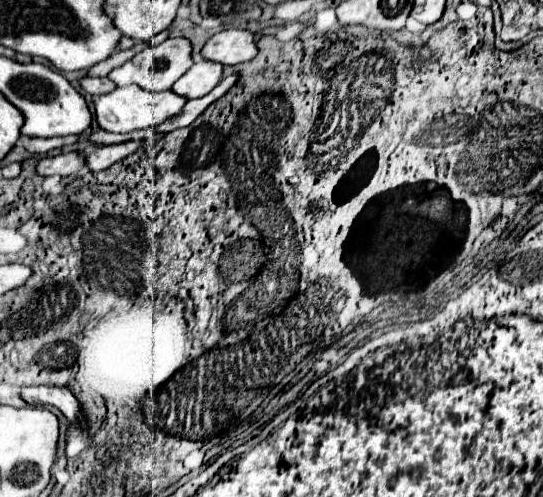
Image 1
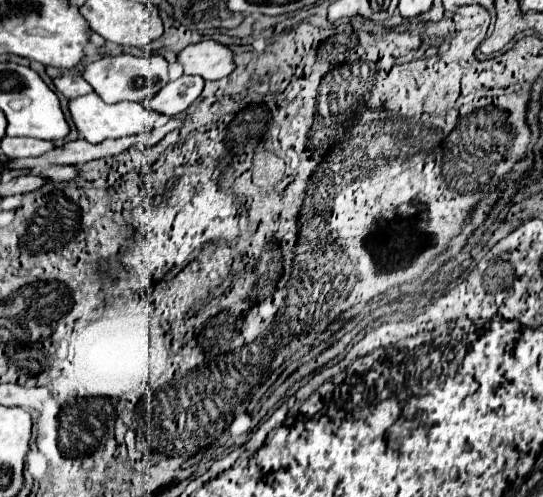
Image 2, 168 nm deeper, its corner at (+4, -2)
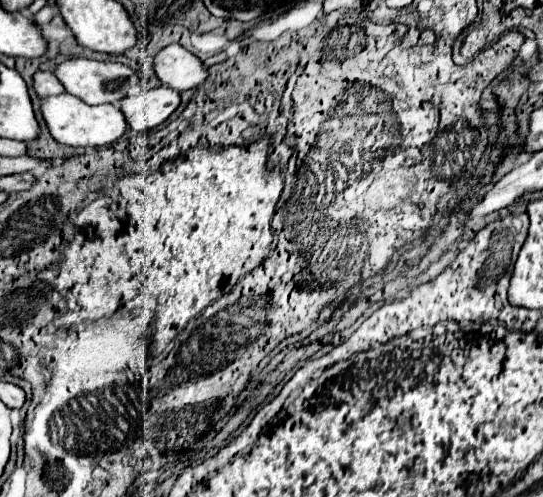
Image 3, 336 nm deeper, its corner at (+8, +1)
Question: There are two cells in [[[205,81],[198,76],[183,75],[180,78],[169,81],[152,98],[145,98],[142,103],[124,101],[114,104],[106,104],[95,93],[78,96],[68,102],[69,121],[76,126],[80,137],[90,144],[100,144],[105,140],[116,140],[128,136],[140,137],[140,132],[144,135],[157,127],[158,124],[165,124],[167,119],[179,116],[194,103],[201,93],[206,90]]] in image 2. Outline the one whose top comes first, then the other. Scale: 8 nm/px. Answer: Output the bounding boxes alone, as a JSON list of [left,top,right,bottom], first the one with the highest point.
[[142,75,206,119],[67,93,167,144]]

